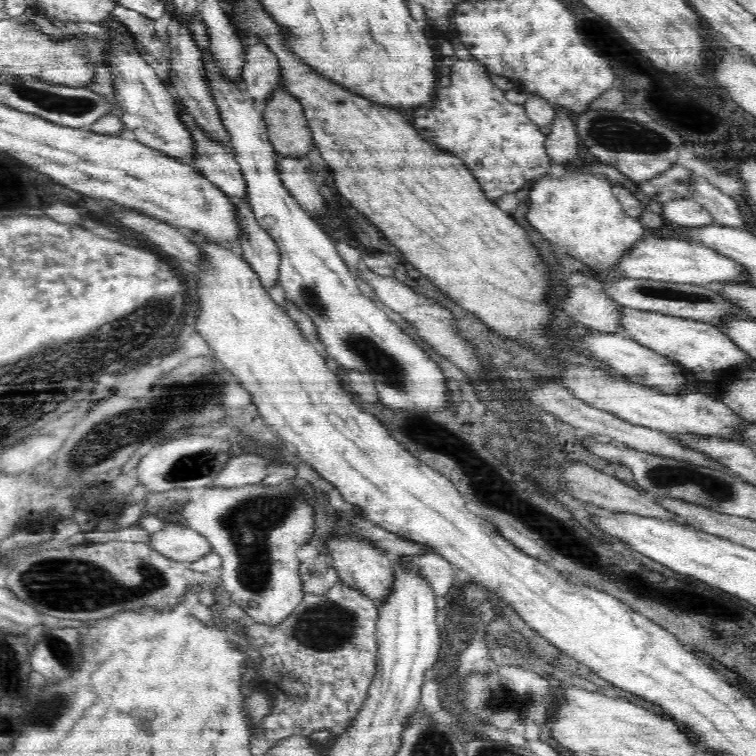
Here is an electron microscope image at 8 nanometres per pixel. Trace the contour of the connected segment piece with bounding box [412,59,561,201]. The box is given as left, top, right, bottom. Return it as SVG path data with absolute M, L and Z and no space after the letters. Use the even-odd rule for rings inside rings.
M473 59L458 60L451 66L451 72L452 86L439 87L434 108L430 108L430 112L414 112L412 124L426 142L444 152L456 152L452 156L464 162L487 198L500 200L504 194L518 192L531 180L561 172L546 154L547 136L528 119L524 105L510 103L504 98L505 91L492 83L484 65Z

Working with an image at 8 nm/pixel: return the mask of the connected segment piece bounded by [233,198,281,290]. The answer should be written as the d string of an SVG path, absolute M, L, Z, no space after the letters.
M233 199L240 213L240 220L244 221L244 238L237 245L241 256L249 267L257 274L262 286L270 290L278 284L278 268L281 254L278 245L262 228L259 227L249 202Z

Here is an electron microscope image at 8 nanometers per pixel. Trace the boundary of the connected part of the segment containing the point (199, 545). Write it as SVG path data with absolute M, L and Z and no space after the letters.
M166 524L162 530L152 532L148 545L175 561L191 564L213 551L212 545L199 532L180 524Z

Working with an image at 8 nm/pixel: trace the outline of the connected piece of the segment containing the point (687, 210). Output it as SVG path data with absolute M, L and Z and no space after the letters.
M674 198L662 207L662 216L674 225L702 228L714 224L714 217L692 198Z

